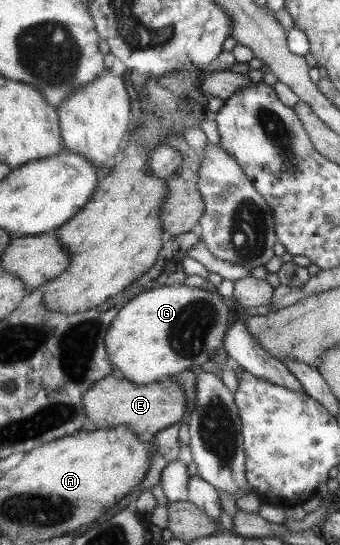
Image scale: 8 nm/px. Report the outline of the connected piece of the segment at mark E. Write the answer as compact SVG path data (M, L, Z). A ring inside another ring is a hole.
M113 372L95 382L82 396L83 412L87 416L84 430L127 426L143 442L151 441L158 431L173 425L185 413L185 392L173 376L150 384L134 384Z

